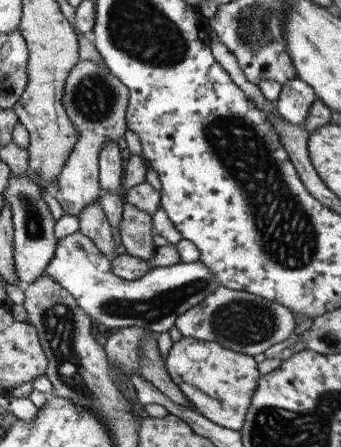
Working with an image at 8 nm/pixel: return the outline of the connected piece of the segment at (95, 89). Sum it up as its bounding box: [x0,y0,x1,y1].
[53,59,129,217]

